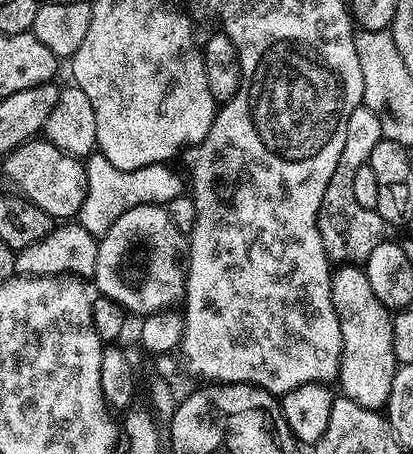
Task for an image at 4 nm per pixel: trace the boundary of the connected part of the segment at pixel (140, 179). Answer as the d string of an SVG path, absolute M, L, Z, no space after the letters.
M100 152L88 155L85 162L87 196L77 213L76 221L99 240L111 228L111 224L115 224L115 220L123 216L123 212L131 212L131 208L136 206L164 206L165 203L175 200L175 196L183 192L183 186L180 176L172 170L173 168L172 165L162 164L134 170L120 170Z

